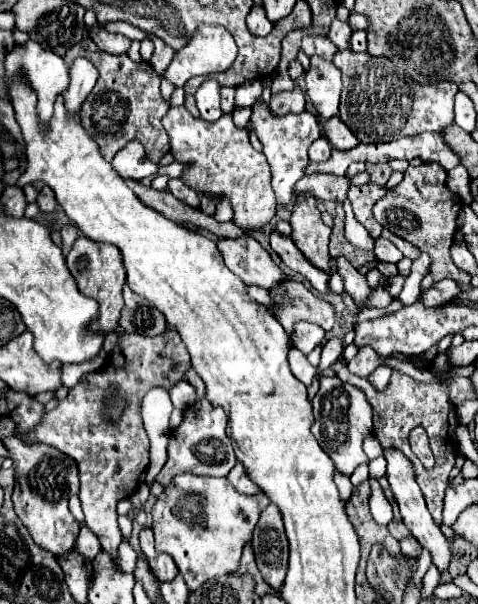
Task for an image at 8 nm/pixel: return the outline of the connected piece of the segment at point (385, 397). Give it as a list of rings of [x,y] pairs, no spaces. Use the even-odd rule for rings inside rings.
[[[444,351],[442,355],[438,355],[434,361],[432,361],[432,367],[430,367],[430,373],[436,375],[434,381],[430,383],[420,383],[420,381],[414,381],[412,377],[400,373],[400,371],[392,371],[392,377],[390,377],[390,383],[384,391],[376,391],[374,385],[368,381],[368,379],[362,379],[354,373],[350,373],[346,369],[346,361],[344,359],[338,359],[334,363],[334,369],[338,371],[338,377],[358,389],[362,389],[366,393],[366,399],[368,403],[372,405],[374,409],[374,437],[382,443],[382,447],[394,447],[394,449],[400,449],[412,463],[414,463],[414,469],[416,469],[416,481],[424,493],[424,499],[428,503],[428,509],[432,513],[432,517],[436,521],[442,521],[442,499],[444,499],[444,491],[448,487],[448,473],[450,469],[454,467],[454,459],[456,459],[456,439],[454,439],[454,429],[458,427],[458,417],[454,413],[454,405],[450,403],[450,395],[448,395],[448,381],[450,381],[450,351]],[[422,425],[428,433],[428,439],[430,439],[430,447],[432,447],[432,453],[436,457],[436,467],[432,471],[426,471],[422,467],[422,463],[418,459],[414,459],[412,455],[412,449],[410,449],[410,443],[408,443],[408,435],[414,427]]]

